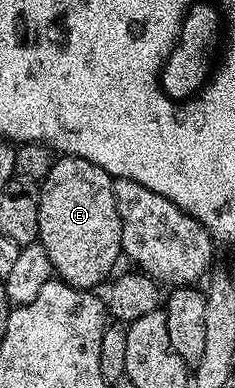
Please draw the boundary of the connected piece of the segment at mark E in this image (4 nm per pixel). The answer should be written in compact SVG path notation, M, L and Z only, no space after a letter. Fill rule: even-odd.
M75 155L55 158L38 192L38 242L52 261L54 275L63 283L83 289L98 289L102 282L105 284L111 278L110 270L123 258L112 176L100 165Z

